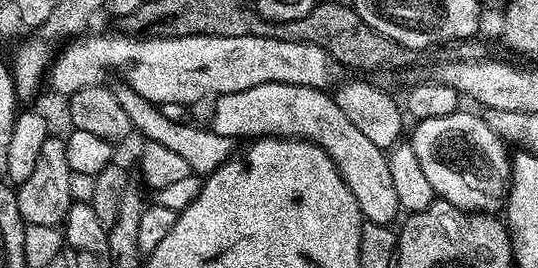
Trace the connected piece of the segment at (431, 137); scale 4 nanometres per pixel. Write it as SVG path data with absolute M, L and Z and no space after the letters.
M459 111L447 117L441 117L440 119L424 119L423 121L417 122L413 127L415 128L414 134L412 134L411 137L409 134L408 144L416 151L416 160L420 162L420 167L424 170L424 176L428 178L428 183L432 183L435 194L437 194L441 200L452 203L461 209L468 209L471 213L497 214L499 210L505 206L506 196L510 194L510 163L512 157L509 152L506 154L506 148L508 148L507 142L499 137L496 130L486 122L485 116L478 114L477 117L474 113Z

